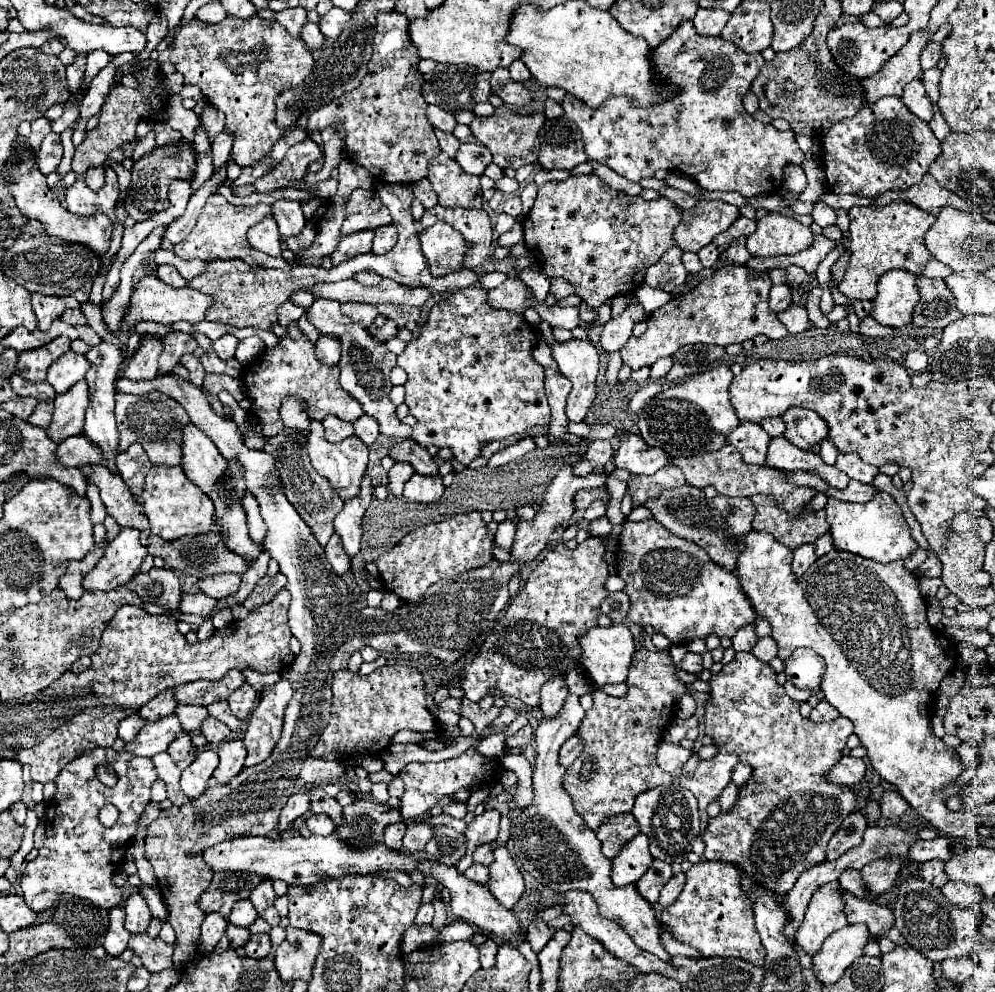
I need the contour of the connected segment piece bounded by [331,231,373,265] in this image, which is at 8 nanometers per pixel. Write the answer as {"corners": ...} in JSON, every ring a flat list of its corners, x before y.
{"corners":[[357,231,353,235,345,235,337,247,337,251,331,255,333,265,343,263,345,259,351,259,353,255,363,255,371,251,373,231]]}

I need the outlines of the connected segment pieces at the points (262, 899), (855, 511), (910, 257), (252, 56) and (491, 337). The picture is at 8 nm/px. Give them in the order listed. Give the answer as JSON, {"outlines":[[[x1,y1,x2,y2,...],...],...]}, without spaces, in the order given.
{"outlines":[[[267,879,265,883,261,883,261,885,251,893,249,899,251,899,251,903,253,903,255,909,257,909,257,915,261,915,267,907,271,907,273,901,275,901,275,893,273,893,271,881]],[[879,493,873,501,867,503,845,503,829,497,827,505,827,523,831,525,831,537,837,549,873,559,877,563,891,563,897,559,907,559,913,551,919,549,917,541,911,537,911,529,901,513,901,507,889,493]],[[893,201,883,207,853,207,849,209,849,219,853,227,851,259,839,291,851,301,873,301,877,295,877,281,889,269,905,269,920,276,933,257,923,243,923,235,935,223,935,217,911,203]],[[257,15,249,19,225,17,213,27,209,27,209,23,197,23,195,19,191,19,177,31,169,61,185,77,185,85,199,87,203,97,213,107,225,113,225,127,235,133,231,159,239,167,259,163,271,151,273,143,285,135,285,131,275,125,275,97,305,81,313,67,313,55,301,37,293,39,293,35,289,35,289,31,285,31,285,27,281,27,279,23,261,19]],[[481,285,459,289,433,305,419,337,411,339,397,357,397,365,409,375,405,383,405,403,417,419,411,439,423,447,451,447,455,459,469,465,481,457,485,443,523,433,533,425,549,425,551,415,543,387,543,367,531,357,537,339,539,331,529,325,523,315,489,307,487,291]]]}

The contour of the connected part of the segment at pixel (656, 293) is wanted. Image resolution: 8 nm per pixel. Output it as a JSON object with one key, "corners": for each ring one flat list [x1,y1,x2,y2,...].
{"corners":[[643,283,634,292,638,296,639,302,643,305,645,311,652,313,659,309,671,300,672,295,661,290,651,288,649,285]]}

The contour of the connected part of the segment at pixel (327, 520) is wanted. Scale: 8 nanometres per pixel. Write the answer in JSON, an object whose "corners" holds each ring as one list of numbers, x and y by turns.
{"corners":[[283,429,279,435,265,441,265,451,277,459,277,469,285,485,285,495,289,503,297,509,297,513,303,517,309,529,313,529,315,539,321,545,325,545,333,535,333,519,343,509,343,501,337,497,337,493,333,493,331,485,321,475,317,475,317,471,311,469,309,455,305,449,307,449,307,437,299,435,297,431]]}

